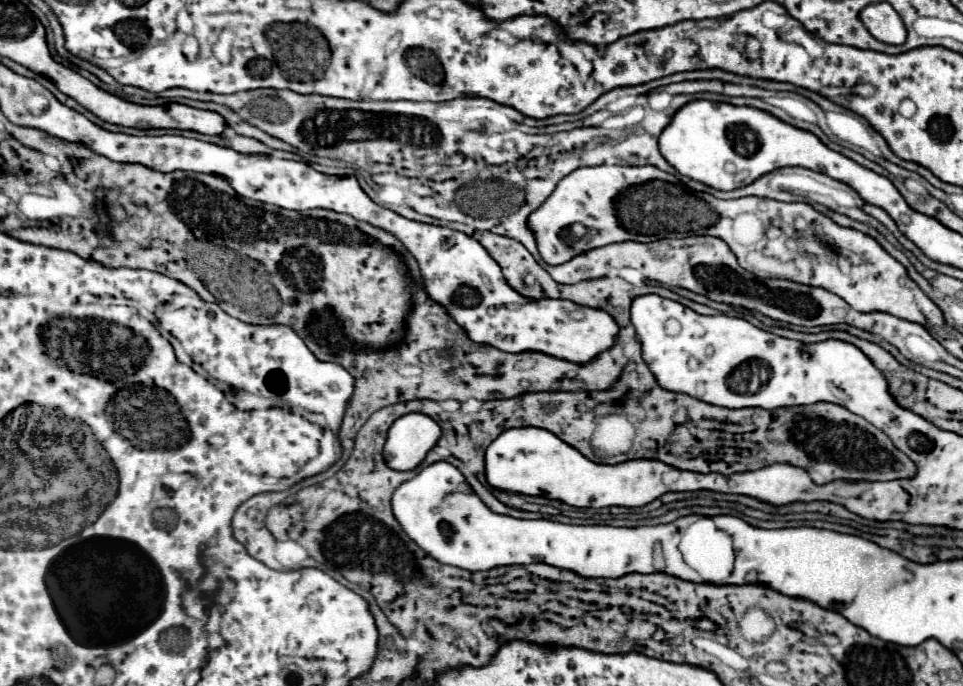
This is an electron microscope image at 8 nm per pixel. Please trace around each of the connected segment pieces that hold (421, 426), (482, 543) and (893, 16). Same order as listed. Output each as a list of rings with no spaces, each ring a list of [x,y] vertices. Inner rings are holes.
[[[423,413],[403,415],[387,433],[383,447],[385,463],[395,471],[411,471],[425,459],[439,437],[441,427],[431,417]]]
[[[447,461],[433,463],[417,473],[411,481],[399,485],[393,493],[393,515],[403,527],[403,531],[433,559],[445,565],[455,565],[467,571],[485,571],[501,565],[527,565],[541,561],[557,569],[573,571],[581,577],[623,577],[629,573],[667,573],[683,581],[695,581],[695,571],[681,559],[677,543],[689,525],[689,517],[681,517],[667,525],[655,527],[611,527],[611,525],[570,525],[547,521],[547,519],[515,519],[507,515],[493,513],[465,483],[463,473]]]
[[[889,3],[867,5],[861,11],[861,21],[863,21],[865,29],[869,29],[869,33],[881,43],[901,45],[907,37],[901,17]]]

